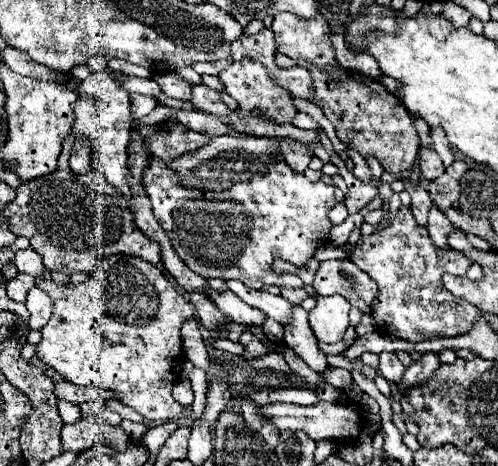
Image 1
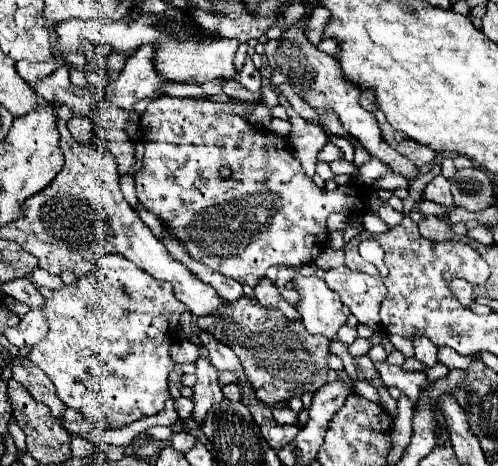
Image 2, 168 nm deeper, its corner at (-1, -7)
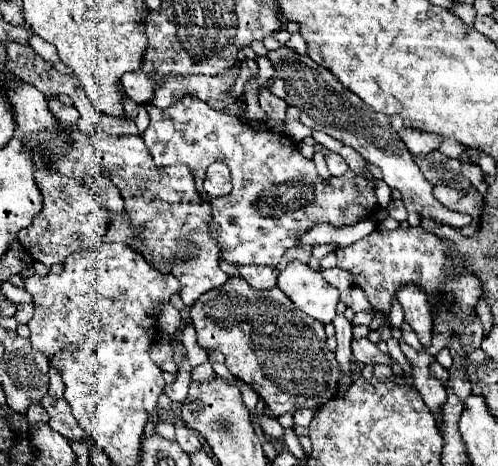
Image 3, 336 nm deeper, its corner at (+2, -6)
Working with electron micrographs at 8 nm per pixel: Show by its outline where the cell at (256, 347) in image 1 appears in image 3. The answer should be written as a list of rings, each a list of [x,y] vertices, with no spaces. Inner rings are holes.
[[[241,276],[229,278],[225,286],[205,292],[195,302],[191,322],[199,346],[223,352],[229,372],[247,382],[265,400],[273,416],[299,408],[313,410],[333,398],[341,370],[325,344],[323,324],[305,318],[277,288],[255,290]]]

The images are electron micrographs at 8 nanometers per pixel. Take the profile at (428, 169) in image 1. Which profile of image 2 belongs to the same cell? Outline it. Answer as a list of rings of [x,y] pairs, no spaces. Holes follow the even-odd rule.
[[[444,175],[434,177],[434,181],[430,181],[424,189],[424,199],[434,201],[434,203],[444,205],[444,207],[454,207],[454,199],[452,199],[452,193],[450,193],[448,179]]]

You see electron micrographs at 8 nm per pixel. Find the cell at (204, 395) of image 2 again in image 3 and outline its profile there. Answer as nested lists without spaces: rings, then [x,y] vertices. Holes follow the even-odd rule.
[[[185,326],[185,330],[183,330],[183,346],[187,350],[187,358],[189,358],[191,366],[199,366],[199,364],[207,362],[207,352],[197,344],[193,326]]]

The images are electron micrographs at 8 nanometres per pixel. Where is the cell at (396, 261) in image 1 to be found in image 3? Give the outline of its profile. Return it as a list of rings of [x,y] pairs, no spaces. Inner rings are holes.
[[[417,226],[417,228],[397,228],[397,230],[373,230],[369,236],[361,238],[357,242],[353,242],[345,248],[337,248],[335,254],[337,254],[337,266],[349,270],[355,276],[355,282],[359,282],[359,286],[367,292],[369,302],[371,302],[375,312],[389,316],[393,302],[397,300],[397,290],[405,284],[417,284],[427,294],[427,302],[431,306],[433,316],[437,316],[439,304],[449,304],[449,312],[455,318],[459,318],[461,322],[471,322],[475,318],[475,304],[481,298],[481,280],[463,262],[461,256],[457,256],[459,264],[453,264],[449,240],[443,240],[443,238],[437,238],[431,232],[425,232],[421,226]]]

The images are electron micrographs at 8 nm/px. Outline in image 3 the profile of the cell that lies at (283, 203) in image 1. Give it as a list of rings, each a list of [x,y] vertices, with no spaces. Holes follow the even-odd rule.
[[[183,96],[177,100],[171,108],[157,108],[153,104],[145,104],[145,110],[151,118],[149,128],[143,132],[143,140],[155,160],[155,166],[171,166],[171,164],[185,164],[189,170],[193,170],[196,189],[213,206],[213,238],[217,238],[217,244],[221,246],[221,260],[235,264],[235,266],[247,266],[247,264],[259,264],[259,266],[277,266],[283,258],[283,254],[299,244],[299,238],[315,224],[329,222],[333,226],[345,226],[355,224],[367,216],[371,216],[377,208],[377,198],[373,192],[373,184],[367,180],[369,174],[365,172],[351,172],[347,170],[341,178],[323,180],[319,178],[315,164],[301,156],[297,144],[287,138],[281,132],[271,130],[255,130],[247,122],[239,120],[233,114],[225,114],[225,110],[213,110],[207,102],[201,102],[195,96]],[[213,162],[227,162],[231,170],[233,190],[223,198],[209,198],[203,187],[203,180],[207,166]]]

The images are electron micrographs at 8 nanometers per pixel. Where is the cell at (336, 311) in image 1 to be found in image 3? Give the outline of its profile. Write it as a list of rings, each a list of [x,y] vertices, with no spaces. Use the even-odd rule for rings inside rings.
[[[291,262],[279,272],[277,288],[283,290],[297,310],[323,324],[333,322],[339,294],[333,286],[329,286],[329,282],[323,280],[321,272],[313,272],[303,262]]]

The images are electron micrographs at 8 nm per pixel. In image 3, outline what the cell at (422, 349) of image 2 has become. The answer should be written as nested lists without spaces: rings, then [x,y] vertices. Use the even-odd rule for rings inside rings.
[[[403,286],[397,292],[397,300],[403,306],[405,312],[405,322],[413,328],[413,332],[417,334],[419,342],[423,344],[423,348],[429,348],[431,342],[431,328],[433,328],[433,318],[429,314],[429,304],[425,298],[425,292],[417,286]]]

